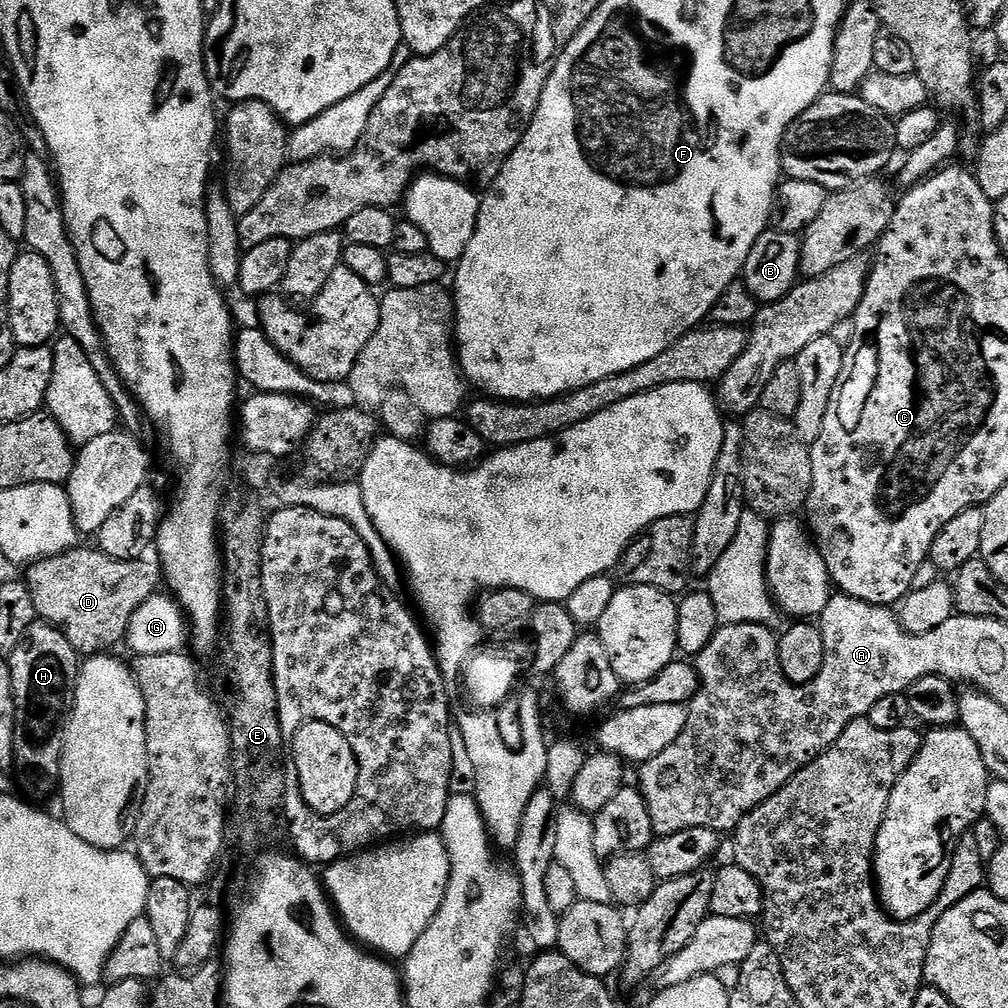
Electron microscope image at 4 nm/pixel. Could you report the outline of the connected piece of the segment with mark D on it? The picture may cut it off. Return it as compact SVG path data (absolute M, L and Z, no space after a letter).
M77 546L69 552L36 561L27 569L26 583L34 598L37 617L61 629L70 646L74 646L74 650L81 657L91 658L111 653L115 644L125 643L134 610L138 610L138 606L146 602L146 598L157 595L159 588L156 587L162 584L161 565L155 559L148 559L115 560L95 546Z

